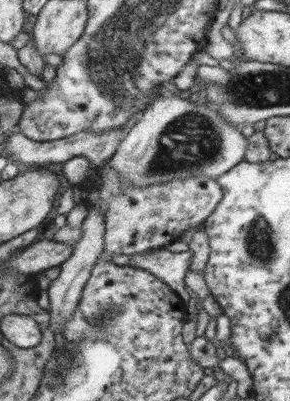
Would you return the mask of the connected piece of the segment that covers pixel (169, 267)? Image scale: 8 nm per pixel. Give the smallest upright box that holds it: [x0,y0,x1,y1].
[128,248,192,302]

